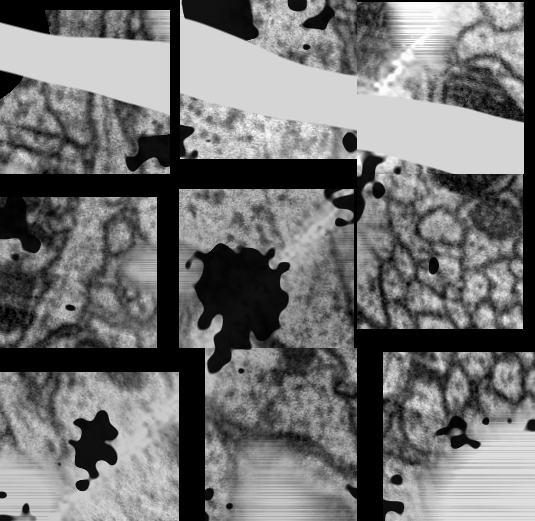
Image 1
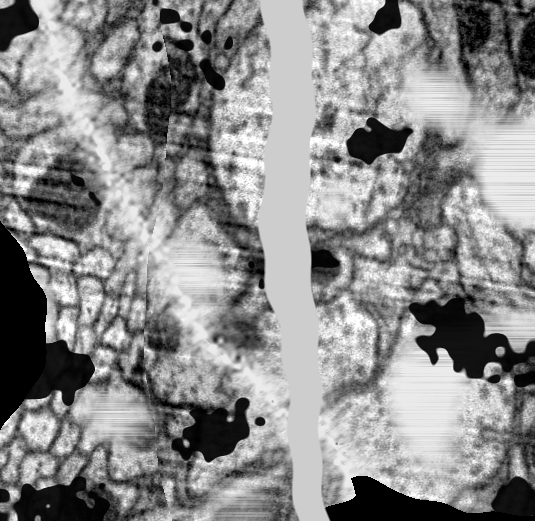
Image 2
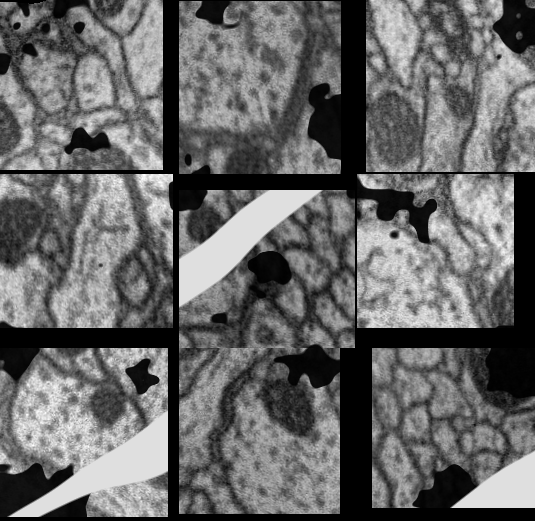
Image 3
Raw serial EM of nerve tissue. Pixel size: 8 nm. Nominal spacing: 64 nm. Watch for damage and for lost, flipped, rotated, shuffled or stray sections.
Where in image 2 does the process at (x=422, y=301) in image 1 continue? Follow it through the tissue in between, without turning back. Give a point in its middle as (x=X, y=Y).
(x=117, y=335)

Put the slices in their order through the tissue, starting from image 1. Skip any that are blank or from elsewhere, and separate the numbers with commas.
1, 3, 2

